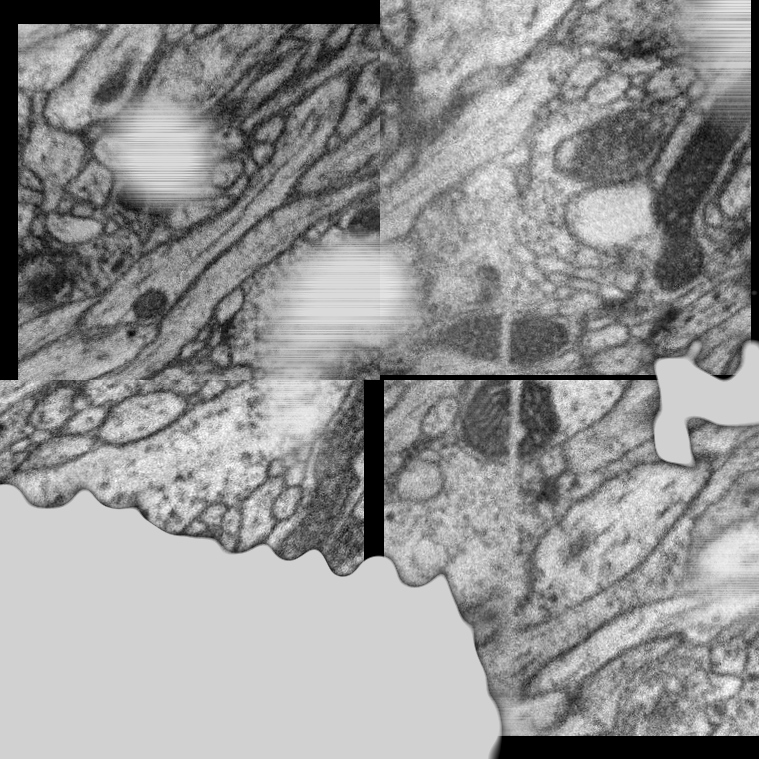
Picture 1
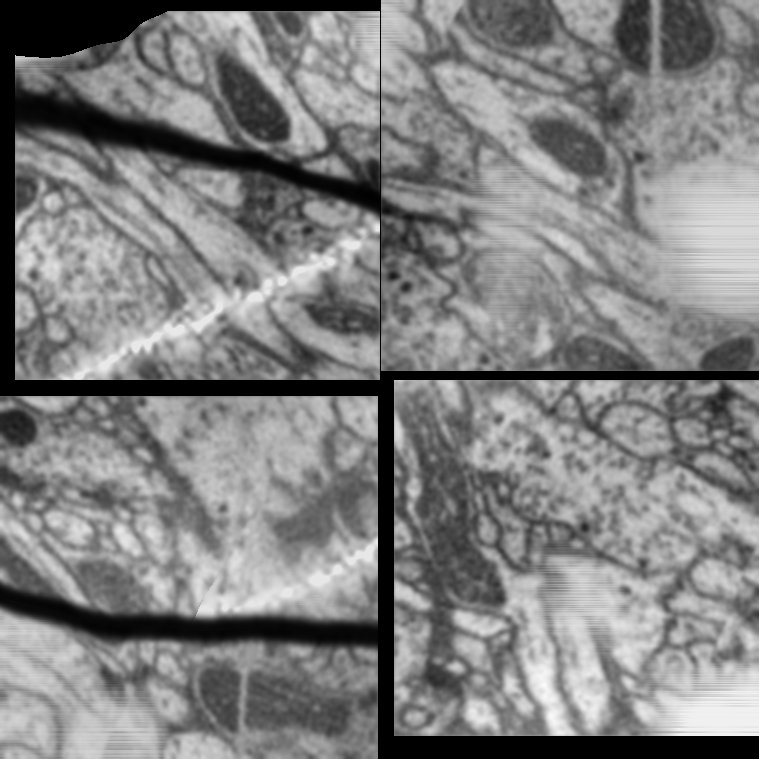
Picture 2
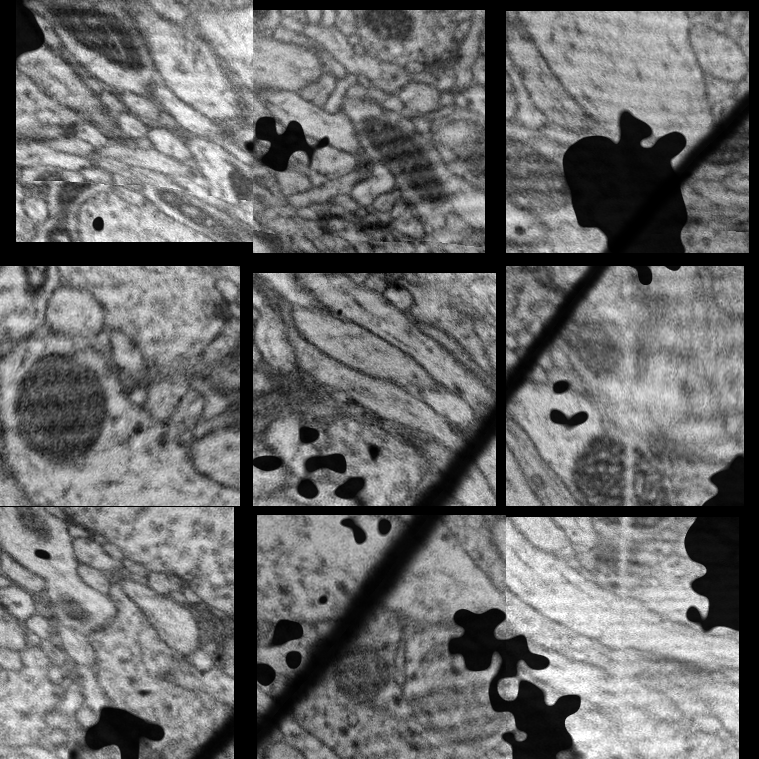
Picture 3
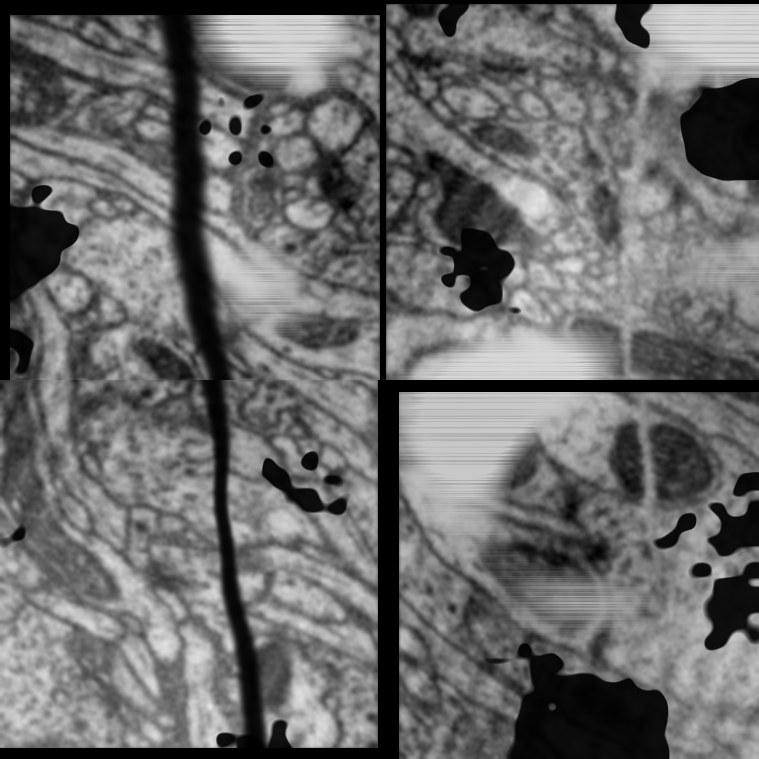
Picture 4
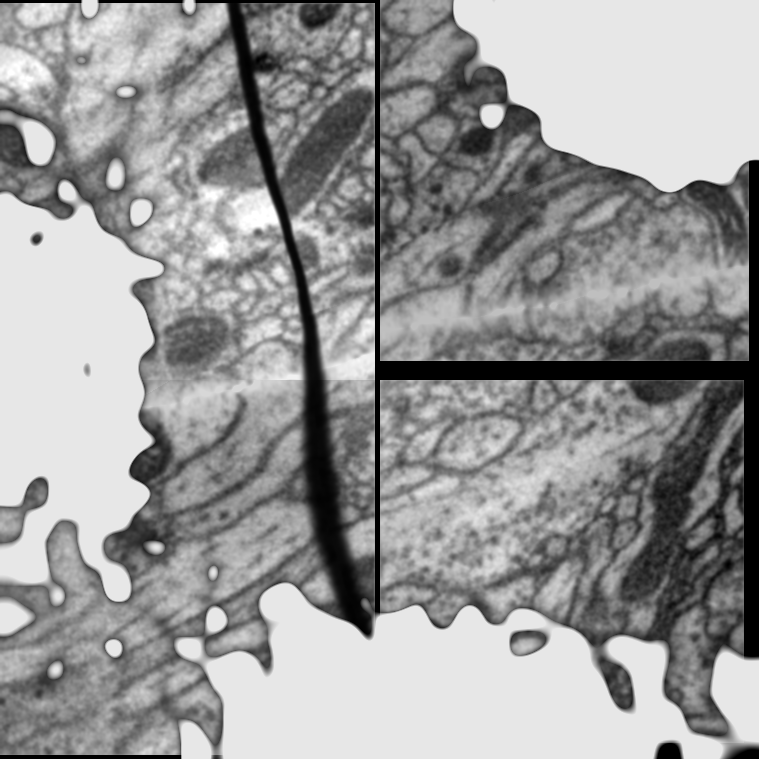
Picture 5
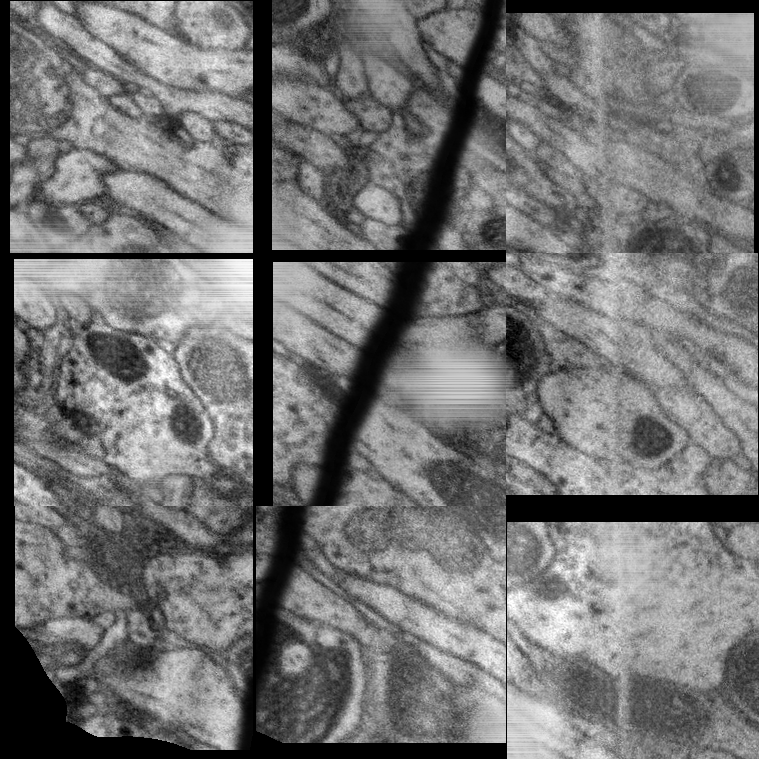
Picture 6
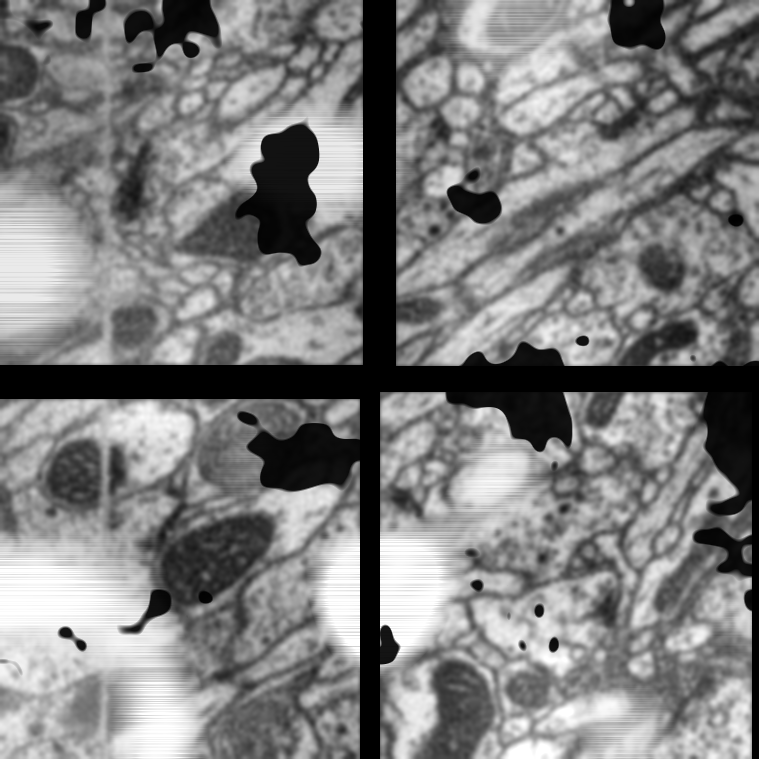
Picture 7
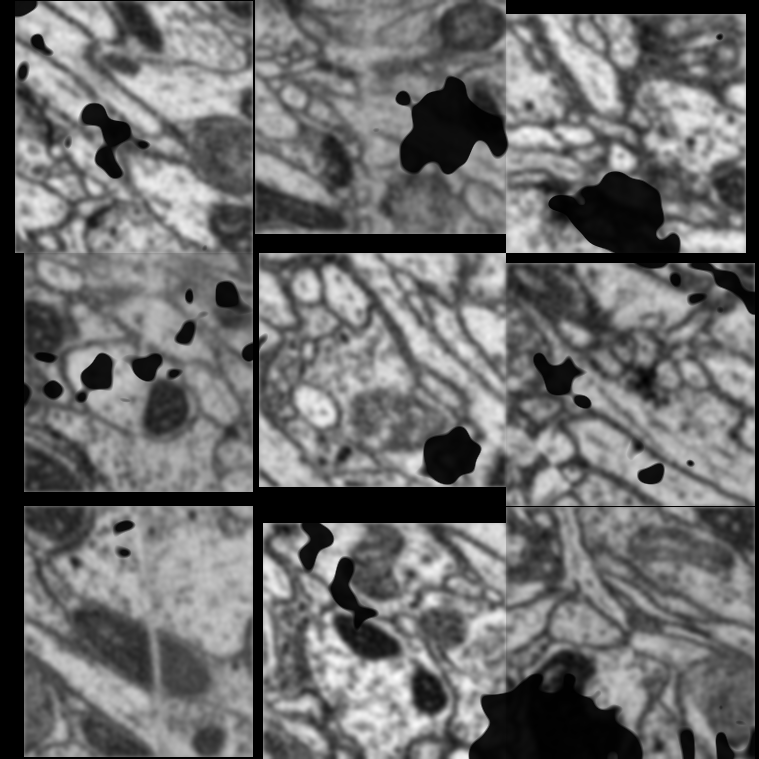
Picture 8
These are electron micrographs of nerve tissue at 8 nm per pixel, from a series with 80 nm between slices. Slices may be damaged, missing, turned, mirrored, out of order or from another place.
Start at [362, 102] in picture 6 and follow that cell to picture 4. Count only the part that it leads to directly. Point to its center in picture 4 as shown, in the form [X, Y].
[295, 154]

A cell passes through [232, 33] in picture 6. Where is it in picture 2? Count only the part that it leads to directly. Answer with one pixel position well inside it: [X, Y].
[183, 55]

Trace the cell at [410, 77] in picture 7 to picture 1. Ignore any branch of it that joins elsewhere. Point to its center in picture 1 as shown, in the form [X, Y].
[54, 154]

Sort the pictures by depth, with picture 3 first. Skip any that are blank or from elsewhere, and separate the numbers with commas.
3, 5, 1, 2, 4, 7, 8, 6

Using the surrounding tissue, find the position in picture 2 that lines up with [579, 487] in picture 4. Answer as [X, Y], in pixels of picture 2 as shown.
[594, 52]

